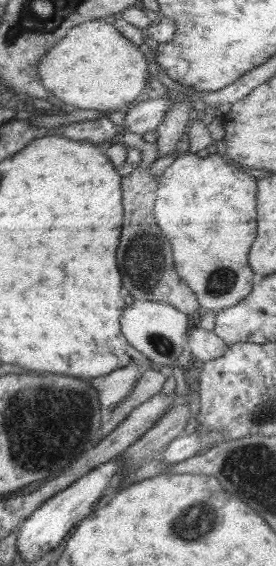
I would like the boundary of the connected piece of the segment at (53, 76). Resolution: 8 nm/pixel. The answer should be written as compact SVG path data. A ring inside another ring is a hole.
M104 18L73 26L60 42L43 54L38 65L42 86L84 110L119 111L132 104L146 86L148 62L138 46L124 38Z

